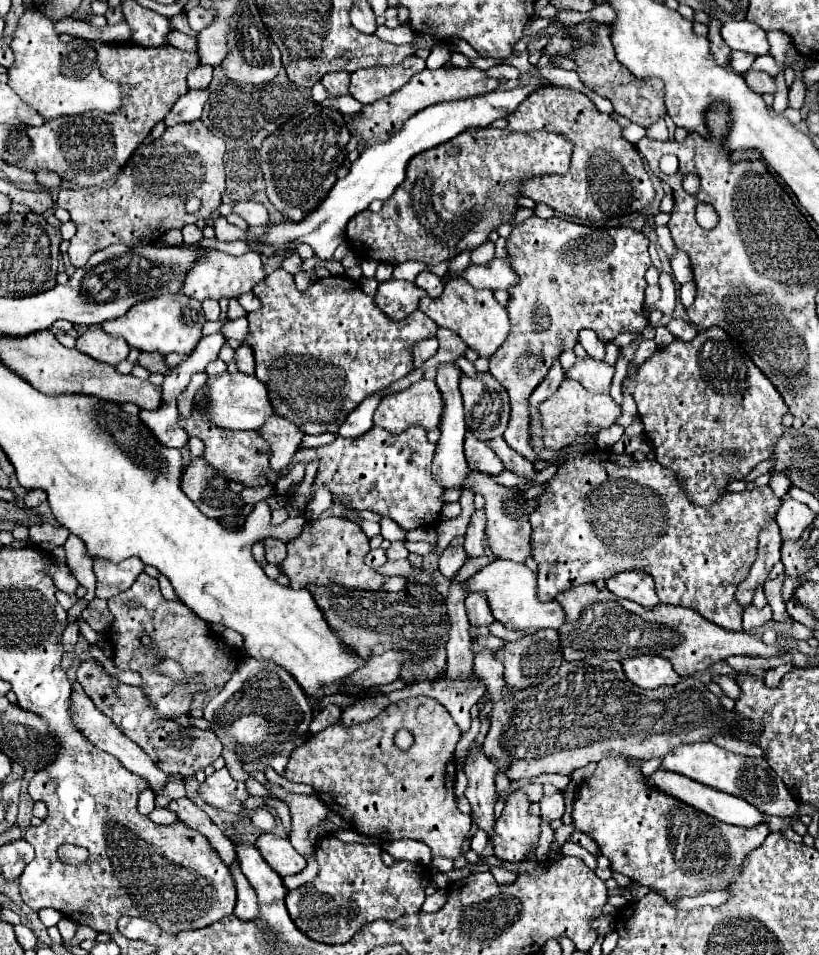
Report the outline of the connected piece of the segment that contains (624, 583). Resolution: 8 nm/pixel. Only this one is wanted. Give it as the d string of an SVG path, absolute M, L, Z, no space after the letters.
M624 571L614 575L612 579L606 581L608 589L622 599L632 599L644 607L654 607L660 603L656 591L654 591L654 581L648 573L644 571Z

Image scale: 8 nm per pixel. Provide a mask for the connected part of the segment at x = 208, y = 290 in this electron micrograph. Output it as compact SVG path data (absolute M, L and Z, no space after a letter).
M210 249L188 271L186 281L184 281L184 287L182 287L182 293L188 295L188 297L194 297L198 301L204 301L204 299L222 299L222 297L228 297L230 299L230 297L238 297L242 293L252 291L252 287L256 283L260 283L264 277L266 277L266 273L262 269L262 259L260 259L258 253L248 251L246 255L234 257L234 255L228 255L228 253Z

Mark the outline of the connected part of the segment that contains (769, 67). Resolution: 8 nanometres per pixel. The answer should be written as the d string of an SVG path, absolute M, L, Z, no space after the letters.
M772 55L756 57L756 61L754 61L754 65L750 69L754 69L754 71L776 71L778 73L778 65L776 65Z

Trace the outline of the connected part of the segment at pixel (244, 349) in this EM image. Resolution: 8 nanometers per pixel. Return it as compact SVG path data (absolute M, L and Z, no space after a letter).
M246 343L240 349L236 349L234 361L236 361L238 371L242 371L246 375L252 375L254 373L254 353L252 353L252 349Z

